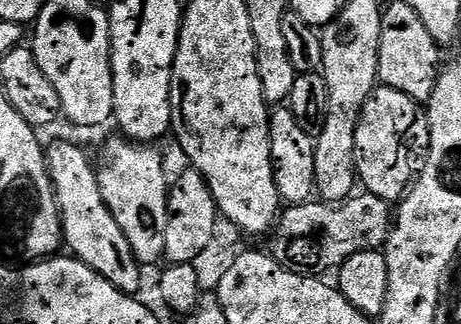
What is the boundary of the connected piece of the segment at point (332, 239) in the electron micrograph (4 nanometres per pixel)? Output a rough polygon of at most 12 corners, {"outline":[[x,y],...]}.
{"outline":[[361,191],[289,205],[267,249],[320,278],[384,250],[390,202]]}

